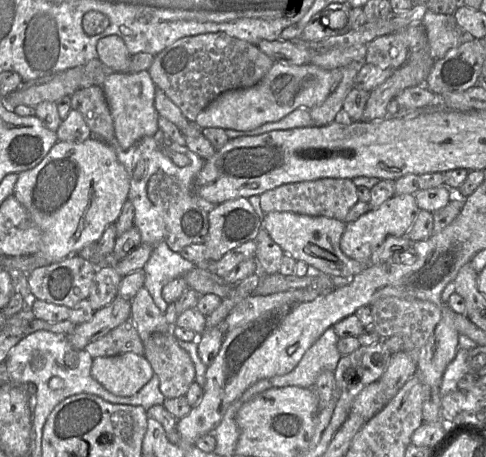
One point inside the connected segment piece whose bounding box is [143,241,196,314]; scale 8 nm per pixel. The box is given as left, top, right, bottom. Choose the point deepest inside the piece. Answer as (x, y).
(163, 265)

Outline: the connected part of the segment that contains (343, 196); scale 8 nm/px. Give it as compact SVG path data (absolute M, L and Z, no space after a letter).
M322 178L312 181L288 183L262 193L259 196L260 207L264 215L270 212L293 212L309 216L325 216L344 221L348 211L358 202L356 190L357 187L353 184L352 180L346 178Z

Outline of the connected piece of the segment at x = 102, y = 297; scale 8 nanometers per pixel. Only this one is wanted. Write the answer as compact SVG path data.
M114 266L97 267L87 297L92 309L97 311L110 304L117 296L122 277Z

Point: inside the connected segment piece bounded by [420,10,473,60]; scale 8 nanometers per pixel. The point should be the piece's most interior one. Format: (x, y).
(442, 32)

